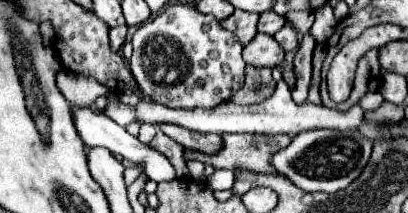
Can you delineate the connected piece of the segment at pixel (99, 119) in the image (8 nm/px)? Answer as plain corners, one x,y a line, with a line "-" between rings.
77,108
73,112
73,122
75,122
75,128
81,136
81,140
87,144
87,146
103,146
107,150
111,150
115,156
121,156
123,160
129,160
131,164
135,166
141,166
143,174
153,180
153,182
165,182
165,180
175,180
175,168
171,166
171,162
155,148
151,148
149,144
143,144
139,142
135,136
131,136
125,128
121,128
119,124
115,124
111,118
107,118
105,114
97,114
93,112
91,108

